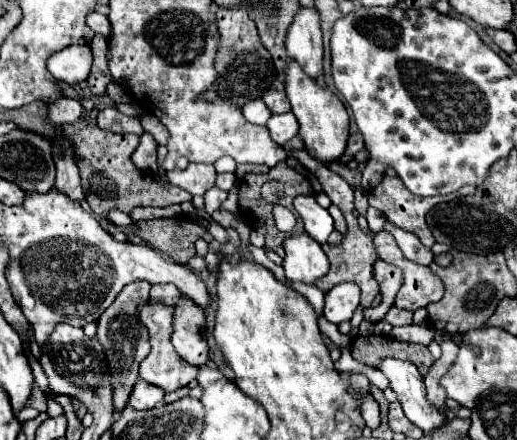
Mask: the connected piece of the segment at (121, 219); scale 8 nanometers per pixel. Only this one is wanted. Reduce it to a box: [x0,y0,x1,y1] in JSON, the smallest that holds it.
[106,211,136,229]

